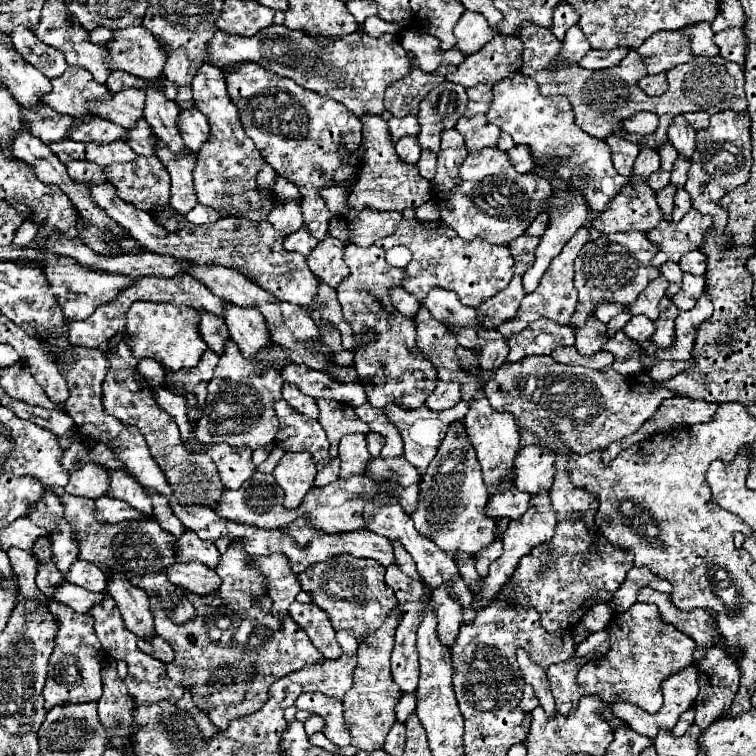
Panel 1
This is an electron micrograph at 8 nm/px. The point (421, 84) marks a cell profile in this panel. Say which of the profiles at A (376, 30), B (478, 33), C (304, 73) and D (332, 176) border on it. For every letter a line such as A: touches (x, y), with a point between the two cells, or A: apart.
A: apart
B: apart
C: touches (394, 82)
D: apart

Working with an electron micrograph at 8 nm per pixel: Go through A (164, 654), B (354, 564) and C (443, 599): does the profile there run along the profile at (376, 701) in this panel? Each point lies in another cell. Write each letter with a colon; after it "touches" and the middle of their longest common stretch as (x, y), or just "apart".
A: apart
B: touches (380, 626)
C: apart

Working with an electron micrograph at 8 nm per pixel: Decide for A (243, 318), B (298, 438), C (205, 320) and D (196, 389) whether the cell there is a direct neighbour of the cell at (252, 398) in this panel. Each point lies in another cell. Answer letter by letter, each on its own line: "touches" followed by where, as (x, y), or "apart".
A: touches (240, 349)
B: touches (276, 417)
C: touches (223, 345)
D: touches (210, 380)

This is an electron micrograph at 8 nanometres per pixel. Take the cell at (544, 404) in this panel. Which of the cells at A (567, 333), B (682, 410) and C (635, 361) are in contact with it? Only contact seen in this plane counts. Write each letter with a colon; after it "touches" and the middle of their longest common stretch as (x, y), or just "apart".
A: touches (528, 356)
B: touches (641, 425)
C: touches (621, 373)

